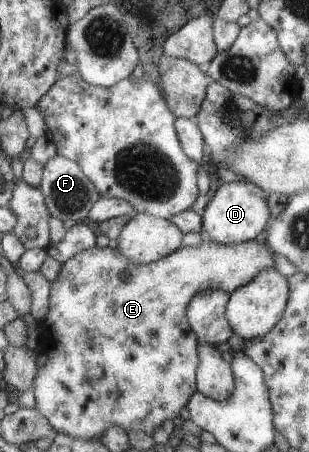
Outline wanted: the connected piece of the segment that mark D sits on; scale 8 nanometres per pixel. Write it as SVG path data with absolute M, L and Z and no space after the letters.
M238 180L220 186L202 212L203 230L207 238L223 245L238 244L252 239L269 228L270 193L248 181Z

